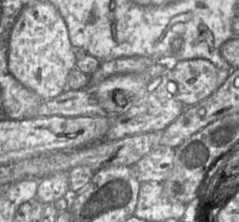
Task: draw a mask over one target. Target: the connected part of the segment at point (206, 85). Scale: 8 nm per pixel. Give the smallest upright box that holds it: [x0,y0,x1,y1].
[172,58,222,107]

